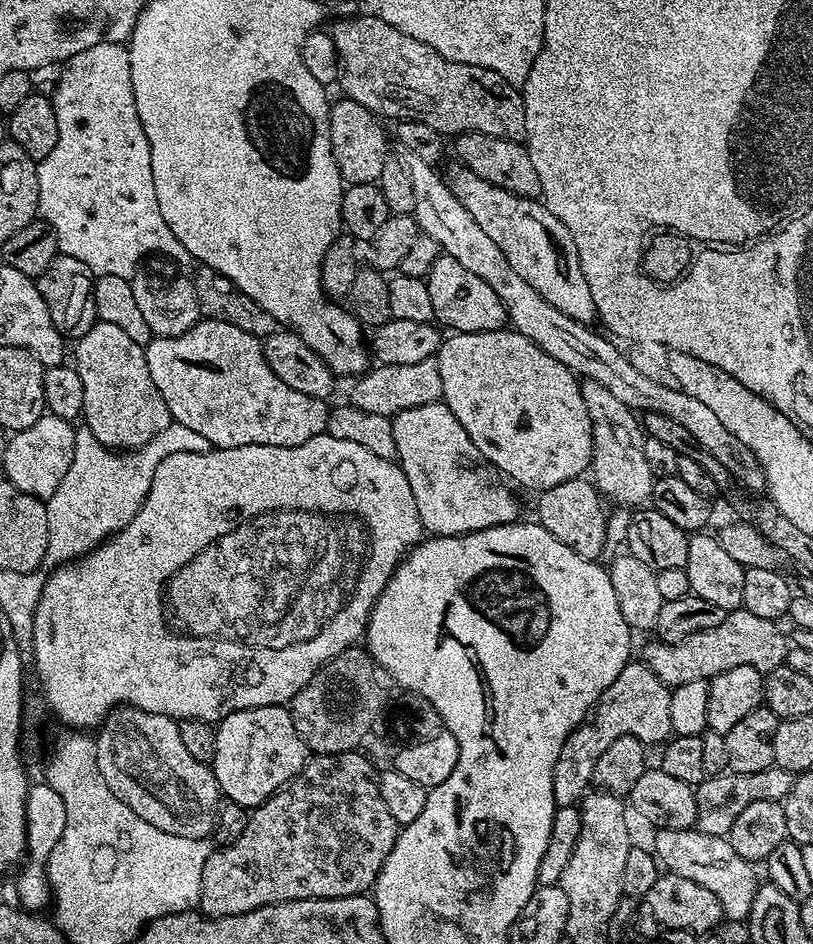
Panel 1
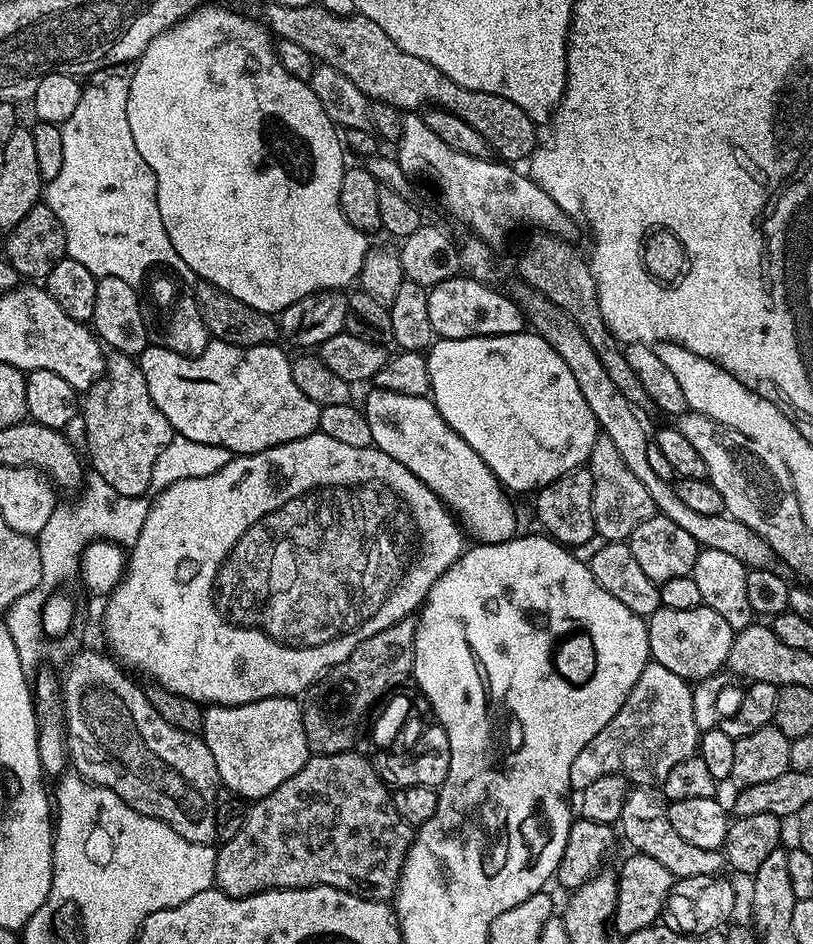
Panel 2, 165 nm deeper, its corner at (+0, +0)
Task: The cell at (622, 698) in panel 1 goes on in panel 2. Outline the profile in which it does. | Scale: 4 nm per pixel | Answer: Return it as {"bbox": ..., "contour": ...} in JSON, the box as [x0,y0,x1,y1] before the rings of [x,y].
{"bbox":[570,662,701,790],"contour":[[[650,662],[642,670],[642,678],[634,682],[634,690],[630,690],[630,698],[622,702],[622,710],[606,722],[606,727],[582,750],[578,750],[578,758],[570,766],[570,789],[579,790],[590,786],[590,782],[598,782],[598,778],[606,778],[608,774],[618,774],[625,776],[629,782],[636,786],[652,786],[652,783],[663,782],[666,774],[678,766],[686,758],[697,755],[700,743],[701,730],[695,724],[693,699],[693,685],[687,680],[678,678],[678,674],[673,674],[671,670],[666,670],[666,666]]]}

